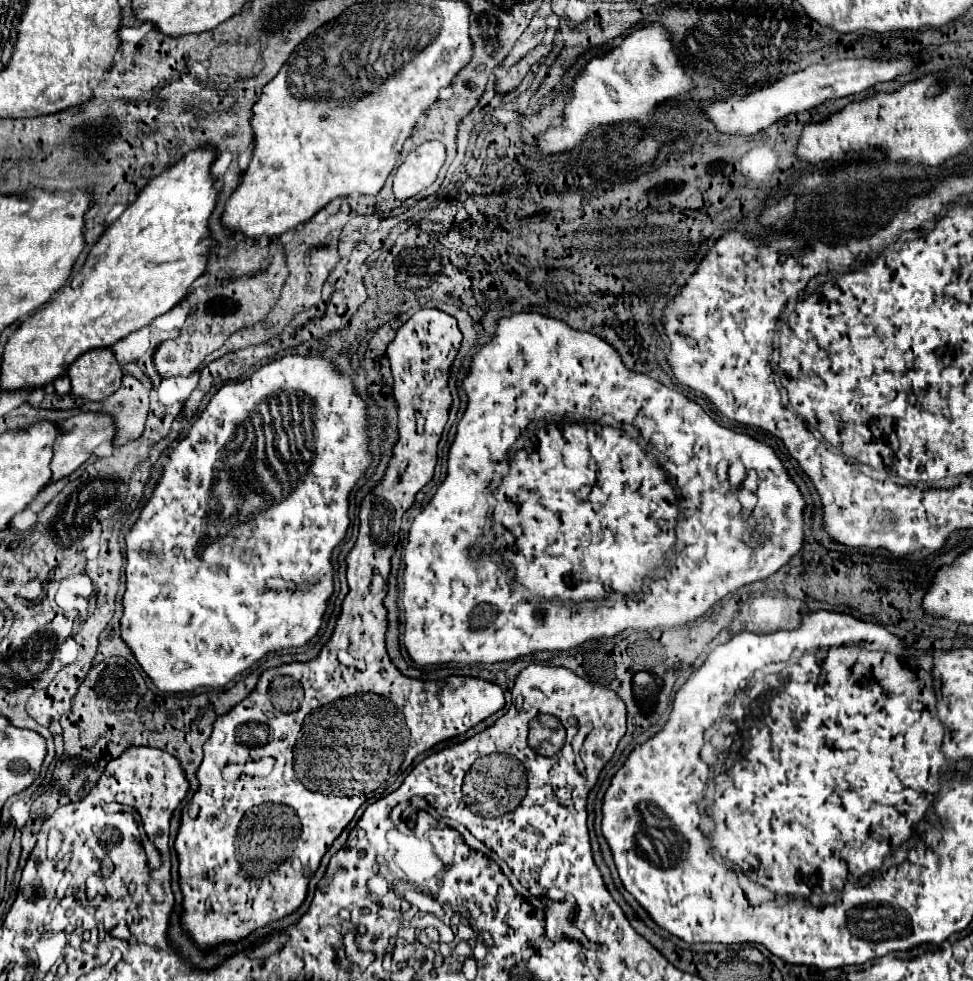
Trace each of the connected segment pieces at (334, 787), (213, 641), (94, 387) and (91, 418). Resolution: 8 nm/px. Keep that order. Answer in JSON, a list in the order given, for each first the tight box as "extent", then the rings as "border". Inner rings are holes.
[{"extent":[175,308,505,954],"border":[[[437,308],[419,310],[397,330],[395,340],[387,346],[387,358],[393,374],[391,396],[397,404],[399,440],[393,446],[385,476],[361,502],[359,538],[347,554],[349,594],[341,604],[335,630],[317,658],[309,662],[289,662],[265,670],[259,676],[255,690],[213,722],[213,734],[203,745],[203,762],[197,770],[201,786],[193,800],[183,808],[181,828],[175,840],[175,850],[179,856],[179,886],[183,892],[179,922],[203,954],[209,954],[227,942],[239,942],[251,936],[255,930],[265,928],[269,922],[277,922],[295,912],[305,902],[309,878],[319,868],[321,858],[353,820],[361,804],[375,794],[375,790],[385,794],[385,790],[403,776],[403,772],[421,752],[431,750],[439,742],[465,734],[505,706],[503,690],[487,680],[450,676],[445,681],[445,688],[439,690],[435,682],[403,676],[391,664],[385,650],[387,610],[381,602],[387,590],[385,586],[381,590],[371,588],[375,572],[385,578],[389,574],[403,512],[413,504],[415,494],[433,478],[437,442],[443,426],[447,424],[451,406],[451,392],[447,388],[449,366],[461,346],[461,338],[457,320]],[[353,696],[357,696],[357,706],[341,706],[339,714],[329,714],[331,702],[345,698],[349,700]],[[264,756],[275,759],[269,778],[242,775],[235,782],[223,780],[221,772],[228,763],[245,763]]]},{"extent":[121,356,371,692],"border":[[[285,356],[281,360],[275,360],[263,368],[259,368],[249,380],[243,382],[229,382],[225,384],[209,402],[209,406],[201,412],[189,434],[177,444],[177,448],[169,454],[169,462],[165,464],[165,472],[153,490],[151,500],[143,506],[139,522],[131,526],[131,530],[125,534],[125,546],[127,546],[127,590],[123,596],[123,608],[125,614],[121,618],[121,636],[133,650],[137,662],[145,670],[145,674],[153,680],[153,684],[163,692],[185,692],[195,690],[199,686],[225,686],[229,680],[233,680],[239,672],[249,668],[253,662],[263,658],[271,650],[281,650],[289,646],[303,646],[307,644],[319,630],[323,612],[327,608],[327,600],[333,592],[333,572],[331,572],[331,552],[333,548],[343,540],[349,518],[347,518],[347,498],[359,476],[369,468],[371,458],[367,452],[367,436],[365,436],[365,402],[357,396],[349,376],[339,374],[327,360],[323,358],[301,358],[301,356]],[[263,404],[271,404],[279,416],[283,416],[283,432],[287,432],[287,448],[307,464],[307,472],[303,472],[303,480],[295,484],[287,494],[251,494],[255,500],[271,500],[271,504],[263,504],[263,508],[231,508],[231,516],[221,512],[219,504],[231,504],[237,498],[239,490],[223,488],[223,484],[215,478],[215,464],[219,464],[219,456],[227,452],[227,444],[251,424],[251,412],[259,412]]]},{"extent":[71,348,123,400],"border":[[[97,348],[79,356],[71,368],[71,392],[87,400],[103,400],[121,388],[123,370],[111,348]]]},{"extent":[51,412,115,480],"border":[[[79,412],[67,420],[63,420],[61,424],[61,436],[55,442],[55,456],[51,462],[51,470],[53,470],[53,480],[65,478],[71,472],[75,472],[81,464],[85,464],[91,456],[93,450],[103,444],[103,442],[113,442],[115,438],[115,420],[103,412]]]}]

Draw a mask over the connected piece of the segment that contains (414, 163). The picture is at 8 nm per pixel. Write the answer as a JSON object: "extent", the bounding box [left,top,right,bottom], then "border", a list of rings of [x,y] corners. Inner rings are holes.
{"extent":[393,140,445,202],"border":[[[437,140],[425,142],[417,150],[413,150],[405,162],[397,168],[393,178],[393,192],[395,196],[405,202],[425,188],[429,188],[445,164],[445,146]]]}

